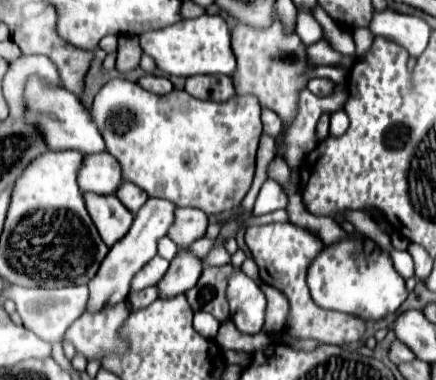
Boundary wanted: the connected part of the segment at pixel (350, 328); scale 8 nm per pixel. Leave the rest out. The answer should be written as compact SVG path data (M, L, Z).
M268 223L268 225L254 225L246 229L246 245L260 269L260 279L276 289L280 289L288 301L290 301L290 313L286 317L284 333L298 337L298 339L316 339L320 343L332 343L332 345L350 345L362 339L366 331L366 321L362 317L342 313L342 311L328 311L314 303L306 275L308 265L320 255L324 249L322 239L294 223Z

